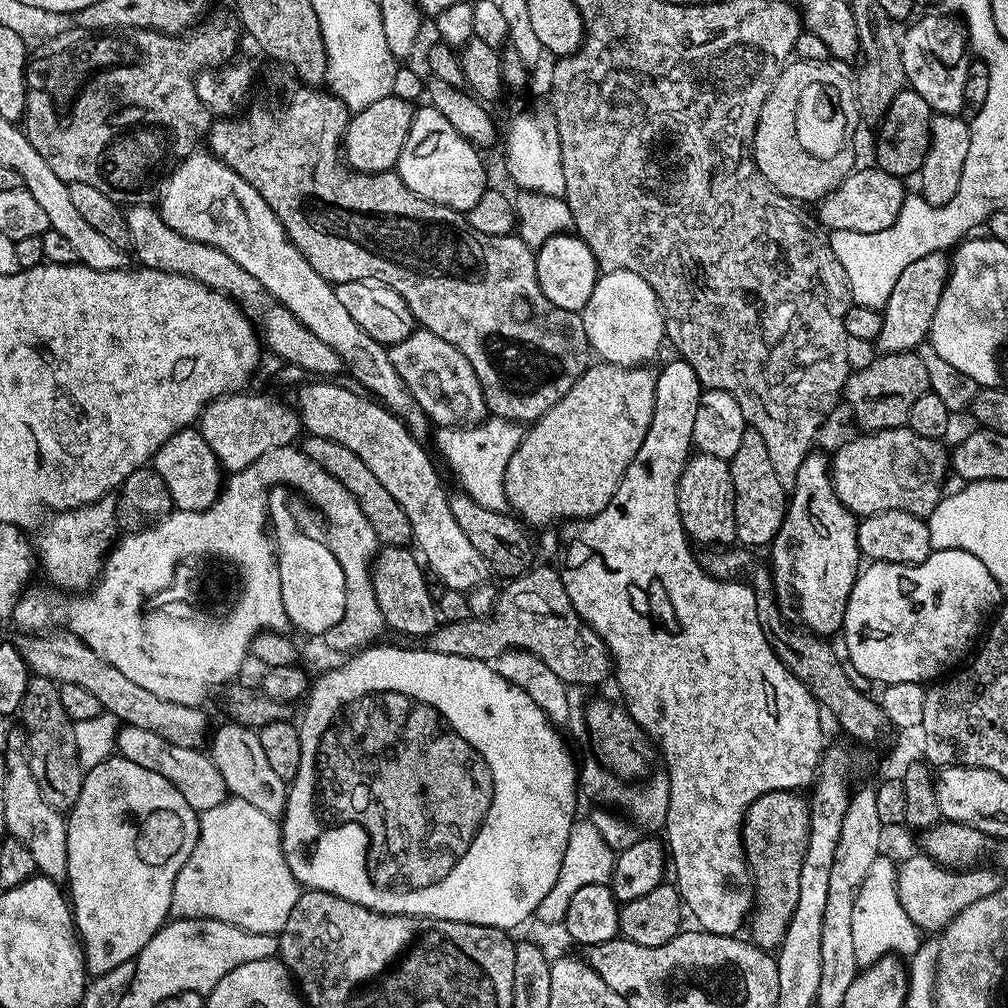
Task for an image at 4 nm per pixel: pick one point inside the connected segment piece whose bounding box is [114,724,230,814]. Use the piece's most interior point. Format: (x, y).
(194, 776)

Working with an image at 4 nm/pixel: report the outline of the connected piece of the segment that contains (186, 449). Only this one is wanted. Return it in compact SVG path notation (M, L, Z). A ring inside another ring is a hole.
M195 427L178 430L156 451L154 467L166 482L169 501L182 511L206 511L219 498L222 487L222 469L210 446L200 437Z

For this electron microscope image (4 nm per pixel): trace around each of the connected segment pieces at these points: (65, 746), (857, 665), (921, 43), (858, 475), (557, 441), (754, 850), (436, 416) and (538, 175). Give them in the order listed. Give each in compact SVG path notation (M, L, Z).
M33 675L26 686L26 698L22 698L18 720L28 735L28 761L38 781L38 790L42 790L46 802L60 813L71 812L78 802L86 769L78 758L77 725L62 707L60 685L48 676Z
M934 550L917 564L871 561L857 576L854 590L850 590L850 598L846 602L842 637L844 636L844 648L848 651L847 663L851 671L857 677L877 680L877 685L880 686L894 682L918 684L943 677L961 663L959 660L964 655L967 657L973 651L978 637L985 631L986 621L1002 603L1000 591L1002 585L991 576L978 558L966 550Z
M948 14L940 15L944 16L924 16L917 24L907 25L908 34L904 34L900 41L904 78L911 91L922 94L922 98L926 98L926 106L930 106L933 113L941 116L959 116L966 108L964 95L970 60L969 53L966 51L966 29L959 19Z
M883 428L880 432L865 431L864 436L856 436L848 440L836 453L830 456L830 471L834 494L851 510L853 516L863 518L873 516L886 510L902 510L921 518L927 518L941 497L945 495L944 479L950 476L950 452L938 440L922 438L922 434L914 434L909 428Z
M593 363L556 405L523 433L518 450L510 458L504 475L504 493L509 509L525 525L544 528L567 520L588 520L606 510L618 490L624 472L642 446L654 414L656 372L651 367L624 367Z
M779 788L776 792L767 792L762 794L755 800L748 808L748 813L744 815L744 826L742 829L742 839L744 842L744 857L748 860L748 868L752 872L752 887L754 889L754 899L752 902L752 911L750 919L746 924L746 932L750 937L751 943L758 948L765 950L779 949L782 938L786 938L786 926L790 926L790 918L794 918L794 906L798 906L798 886L800 884L802 875L802 861L806 859L806 846L810 842L810 814L812 809L810 807L810 800L807 795L801 794L796 790L789 790L786 788Z
M414 330L402 342L388 348L394 370L418 402L424 415L433 425L441 428L470 428L489 415L482 394L482 386L474 374L474 366L450 342L438 338L438 334Z
M551 110L518 113L508 128L508 146L504 156L508 159L508 176L516 188L547 196L563 196L566 178L562 174L562 150L556 116Z

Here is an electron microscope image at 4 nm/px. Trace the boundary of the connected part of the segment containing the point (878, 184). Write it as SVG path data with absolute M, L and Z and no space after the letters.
M875 166L857 167L830 194L815 205L819 227L829 233L838 230L854 230L858 234L874 234L894 226L904 205L905 181L894 174L886 174Z

